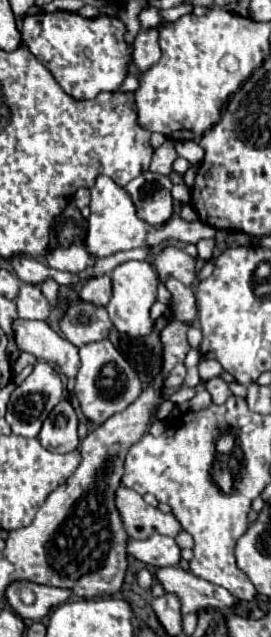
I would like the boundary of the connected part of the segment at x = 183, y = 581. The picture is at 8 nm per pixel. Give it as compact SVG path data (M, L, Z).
M179 567L159 569L157 579L165 587L167 593L179 595L183 615L205 609L205 607L217 609L217 611L229 611L231 607L239 605L239 599L235 595L231 595L227 589L213 585Z

